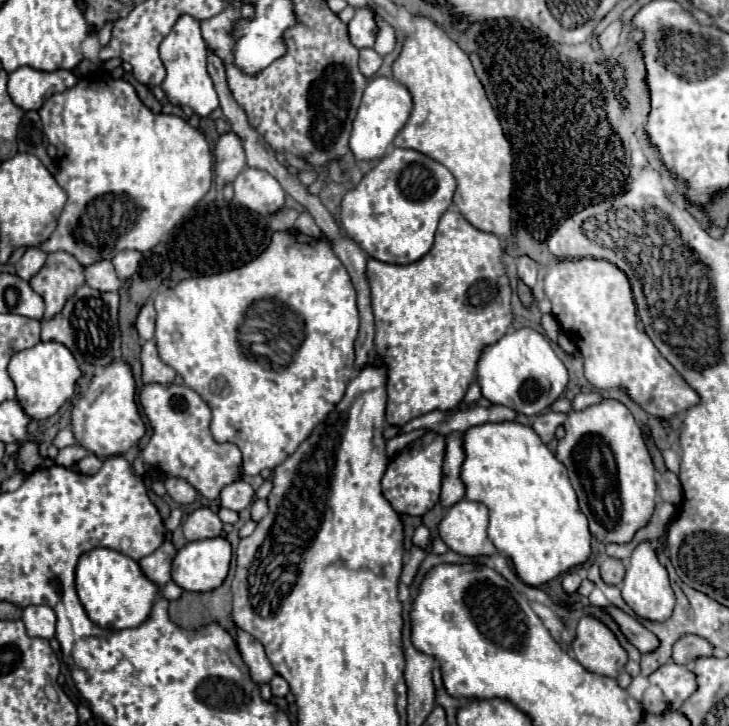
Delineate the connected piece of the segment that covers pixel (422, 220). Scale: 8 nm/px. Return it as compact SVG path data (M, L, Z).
M393 148L387 156L383 156L383 158L379 160L379 164L377 164L371 172L367 172L367 174L361 178L361 182L353 188L353 192L347 192L347 194L345 194L343 204L341 204L341 224L343 224L345 232L347 232L347 234L349 234L349 236L351 236L351 238L369 254L369 256L373 256L373 258L377 258L377 260L381 260L381 262L391 262L391 264L411 264L411 262L423 258L423 256L429 252L429 248L433 246L433 236L435 236L435 230L437 230L437 222L439 222L441 214L451 206L451 198L453 198L455 186L457 186L457 184L455 184L453 174L451 174L443 164L431 160L429 156L425 156L425 154L417 152L417 150Z

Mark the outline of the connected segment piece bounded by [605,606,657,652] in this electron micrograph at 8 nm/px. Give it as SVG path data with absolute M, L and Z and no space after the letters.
M607 606L605 612L611 614L611 618L619 624L621 632L625 634L625 638L627 638L639 652L651 652L651 650L657 648L657 638L655 638L649 630L645 630L635 618L631 618L629 614L621 612L621 610L615 608L615 606Z

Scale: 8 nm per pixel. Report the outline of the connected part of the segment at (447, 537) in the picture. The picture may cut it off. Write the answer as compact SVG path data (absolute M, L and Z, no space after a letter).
M461 500L451 506L439 524L439 536L461 556L477 558L497 552L487 538L487 508L479 502Z

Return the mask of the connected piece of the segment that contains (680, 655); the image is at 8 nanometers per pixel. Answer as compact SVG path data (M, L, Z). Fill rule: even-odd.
M685 634L673 644L673 660L677 664L691 664L697 656L711 656L711 644L695 634Z

